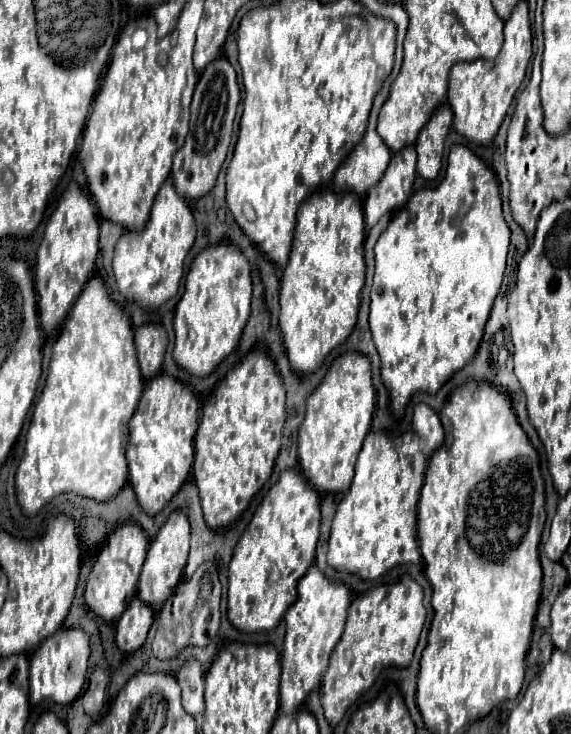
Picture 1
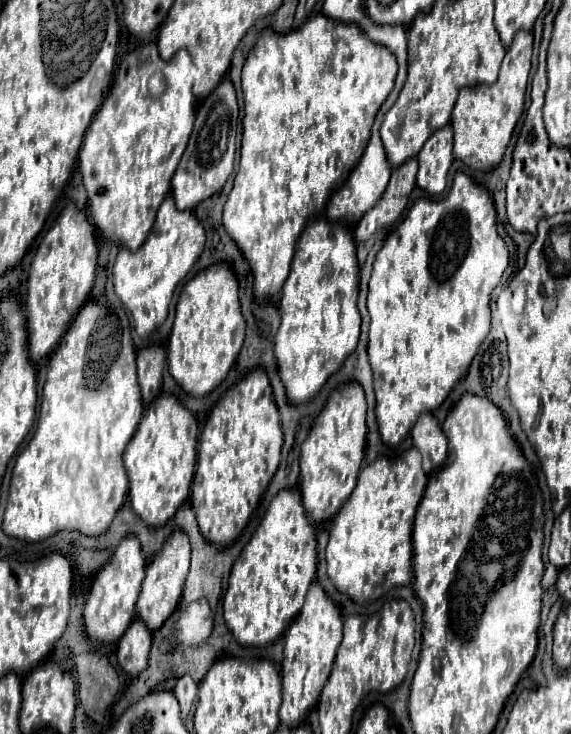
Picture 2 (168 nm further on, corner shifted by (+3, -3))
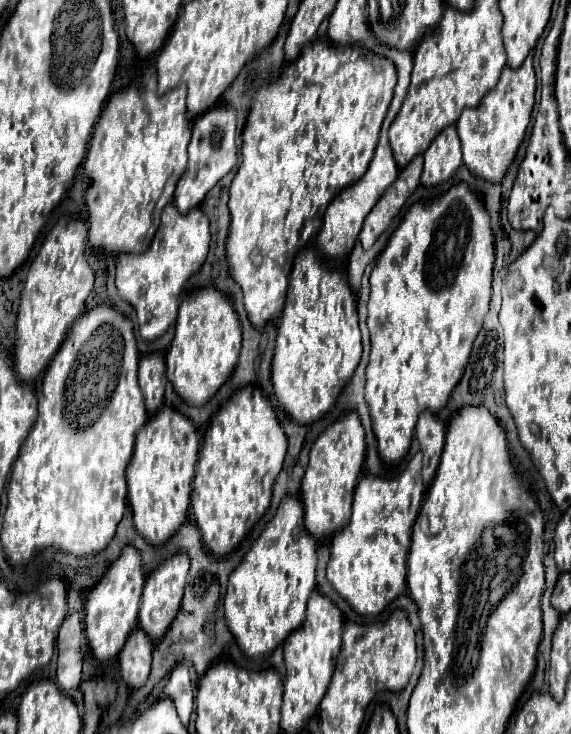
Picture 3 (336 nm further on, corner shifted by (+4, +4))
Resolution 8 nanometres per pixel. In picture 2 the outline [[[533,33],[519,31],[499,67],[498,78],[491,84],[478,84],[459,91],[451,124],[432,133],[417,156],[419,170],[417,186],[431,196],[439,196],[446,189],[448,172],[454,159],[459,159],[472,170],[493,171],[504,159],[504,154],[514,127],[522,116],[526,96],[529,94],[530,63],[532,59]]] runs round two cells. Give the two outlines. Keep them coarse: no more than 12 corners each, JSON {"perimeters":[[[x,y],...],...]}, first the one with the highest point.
{"perimeters":[[[519,31],[491,84],[459,91],[453,156],[504,159],[529,94],[533,33]],[[448,124],[417,156],[417,186],[431,196],[446,189],[455,159]]]}

